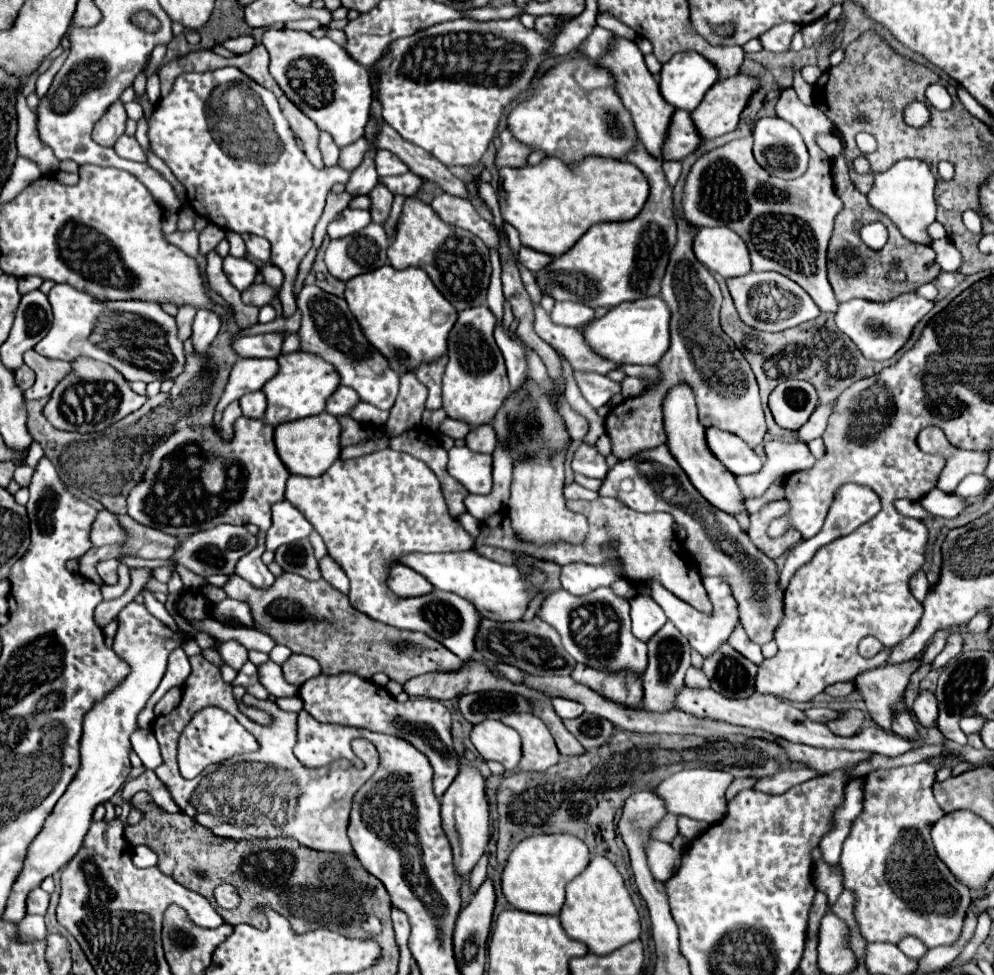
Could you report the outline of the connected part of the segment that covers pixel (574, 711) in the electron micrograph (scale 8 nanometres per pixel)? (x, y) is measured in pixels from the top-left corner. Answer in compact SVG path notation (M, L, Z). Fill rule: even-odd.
M552 698L552 706L560 718L574 718L584 712L584 706L574 700L564 700L564 698Z

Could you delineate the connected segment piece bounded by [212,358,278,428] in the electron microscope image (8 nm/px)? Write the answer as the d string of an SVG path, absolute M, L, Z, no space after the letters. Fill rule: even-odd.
M240 358L240 360L236 360L236 364L230 370L230 378L224 386L222 398L216 404L212 424L216 428L220 428L224 408L230 402L238 400L240 396L244 396L248 392L260 390L268 382L268 378L272 378L272 374L276 374L276 370L278 370L276 360L258 360L258 358Z

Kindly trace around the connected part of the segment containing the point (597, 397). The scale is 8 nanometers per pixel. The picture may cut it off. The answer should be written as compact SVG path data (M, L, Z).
M574 374L582 396L586 398L586 402L594 408L604 406L616 392L620 392L620 384L608 380L602 374Z

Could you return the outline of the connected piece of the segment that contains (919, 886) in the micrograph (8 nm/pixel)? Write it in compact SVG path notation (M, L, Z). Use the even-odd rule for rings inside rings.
M926 762L912 766L900 766L892 770L876 770L866 776L864 782L864 806L850 828L848 838L842 848L842 876L844 890L854 892L854 918L858 922L860 934L866 942L890 942L898 944L906 936L914 936L926 944L928 950L938 946L952 946L962 932L966 910L972 902L970 888L964 886L936 856L930 828L936 820L944 816L932 796L936 768Z

